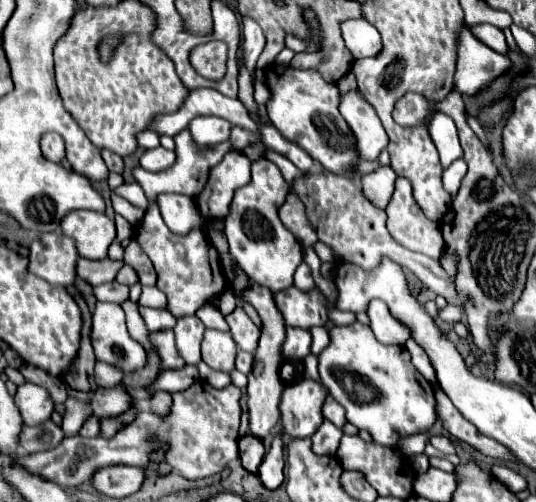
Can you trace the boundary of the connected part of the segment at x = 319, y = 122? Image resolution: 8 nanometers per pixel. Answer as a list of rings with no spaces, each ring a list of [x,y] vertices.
[[[272,63],[264,69],[264,73],[266,85],[272,93],[266,103],[268,119],[282,133],[282,137],[300,145],[306,153],[312,155],[314,161],[332,173],[342,173],[358,161],[352,131],[338,111],[340,93],[334,83],[324,81],[316,69],[302,71],[292,69],[290,65]]]

